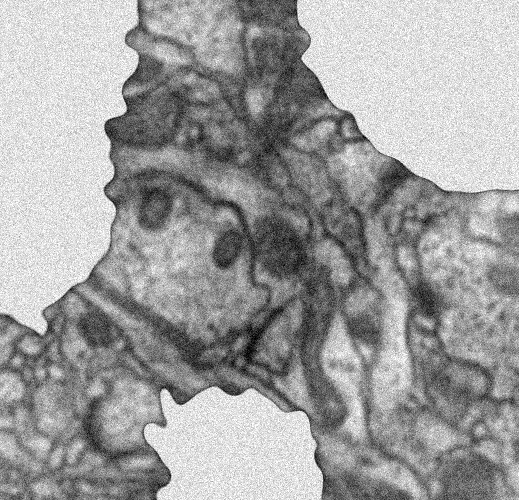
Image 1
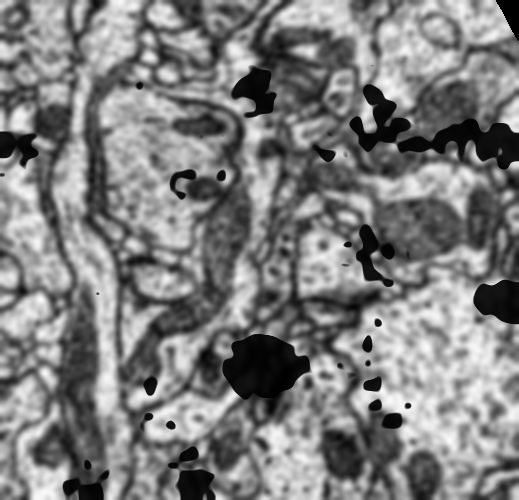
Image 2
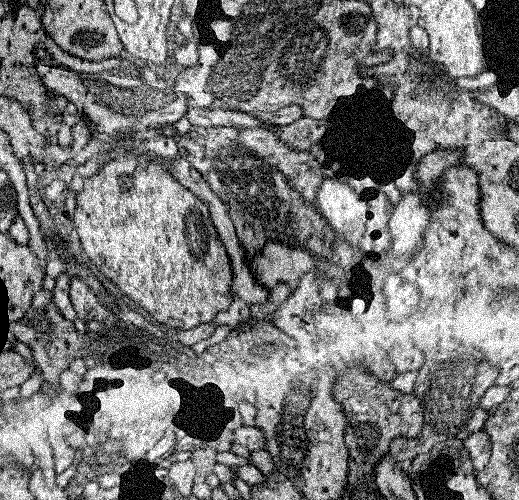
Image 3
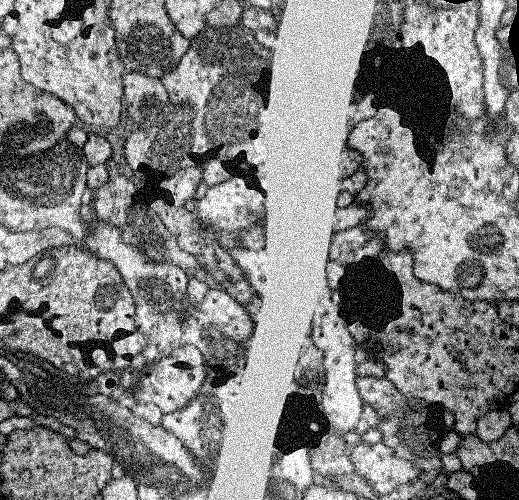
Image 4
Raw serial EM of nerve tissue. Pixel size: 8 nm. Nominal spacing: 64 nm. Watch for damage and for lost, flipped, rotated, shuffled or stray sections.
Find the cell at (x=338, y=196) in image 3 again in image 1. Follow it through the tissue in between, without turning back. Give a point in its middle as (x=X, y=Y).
(x=391, y=379)

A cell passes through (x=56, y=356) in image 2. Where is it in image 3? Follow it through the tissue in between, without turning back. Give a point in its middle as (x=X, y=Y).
(x=250, y=438)

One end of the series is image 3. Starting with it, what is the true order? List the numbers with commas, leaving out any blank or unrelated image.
3, 4, 1, 2

